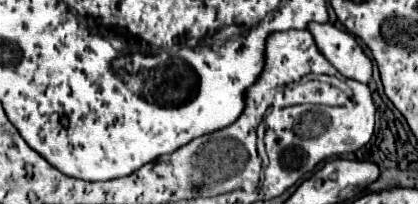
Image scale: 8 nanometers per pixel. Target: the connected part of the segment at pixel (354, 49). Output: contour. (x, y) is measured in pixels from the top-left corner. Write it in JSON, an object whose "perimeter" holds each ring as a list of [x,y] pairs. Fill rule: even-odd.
{"perimeter":[[[310,23],[310,33],[318,51],[348,79],[368,83],[372,79],[372,61],[364,55],[356,39],[336,29],[332,23]]]}

